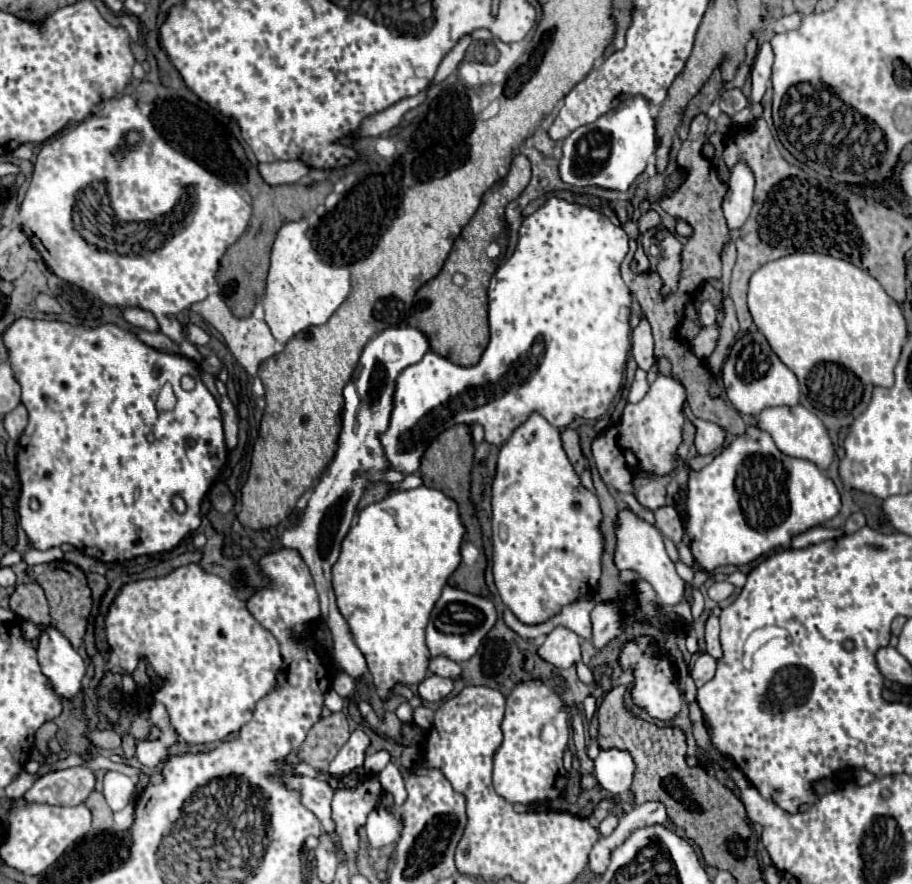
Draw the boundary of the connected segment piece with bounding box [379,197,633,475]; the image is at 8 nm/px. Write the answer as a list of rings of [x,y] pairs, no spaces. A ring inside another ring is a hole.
[[[549,197],[535,213],[525,217],[523,223],[521,223],[521,229],[519,229],[519,243],[517,243],[515,253],[491,277],[491,285],[489,285],[491,341],[489,341],[481,361],[477,365],[473,365],[473,367],[459,367],[459,365],[451,363],[449,359],[437,355],[435,351],[429,351],[419,363],[409,365],[397,377],[391,421],[389,421],[387,431],[379,435],[385,459],[389,461],[389,467],[399,471],[399,473],[403,473],[403,475],[419,473],[421,457],[427,451],[427,447],[443,433],[443,429],[449,429],[449,427],[453,427],[457,423],[467,423],[467,425],[481,423],[483,429],[485,429],[485,441],[493,443],[493,445],[503,445],[511,437],[511,433],[531,417],[531,413],[543,415],[557,429],[567,427],[577,417],[581,417],[585,421],[593,421],[593,419],[603,417],[609,411],[609,405],[613,403],[615,395],[621,391],[623,373],[625,373],[625,365],[627,365],[627,357],[629,357],[629,349],[631,349],[629,319],[631,319],[633,295],[631,295],[631,289],[625,285],[625,281],[623,281],[623,277],[619,273],[619,267],[621,267],[623,257],[627,255],[627,251],[629,251],[629,235],[619,225],[613,225],[609,221],[609,217],[605,217],[597,207],[585,207],[585,205],[577,205],[577,203],[559,199],[559,197]]]

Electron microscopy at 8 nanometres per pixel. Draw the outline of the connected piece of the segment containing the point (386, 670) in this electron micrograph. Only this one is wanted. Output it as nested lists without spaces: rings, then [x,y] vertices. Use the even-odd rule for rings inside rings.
[[[417,487],[391,493],[383,501],[365,507],[343,539],[341,555],[333,565],[333,589],[339,611],[347,619],[355,643],[367,659],[379,693],[389,691],[397,683],[419,685],[427,677],[429,651],[425,645],[425,627],[441,589],[461,563],[459,549],[463,535],[465,525],[461,523],[457,503],[437,489]]]

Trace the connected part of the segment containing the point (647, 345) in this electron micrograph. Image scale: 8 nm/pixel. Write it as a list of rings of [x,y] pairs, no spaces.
[[[641,319],[641,323],[637,325],[637,329],[633,331],[633,349],[631,349],[633,359],[637,361],[637,365],[643,371],[649,371],[655,363],[655,355],[653,355],[653,337],[651,337],[651,327],[645,319]]]

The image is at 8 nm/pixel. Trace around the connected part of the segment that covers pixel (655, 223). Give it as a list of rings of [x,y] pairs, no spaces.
[[[647,211],[647,213],[638,220],[638,227],[640,232],[657,229],[657,227],[661,227],[661,217],[659,217],[655,211]]]

